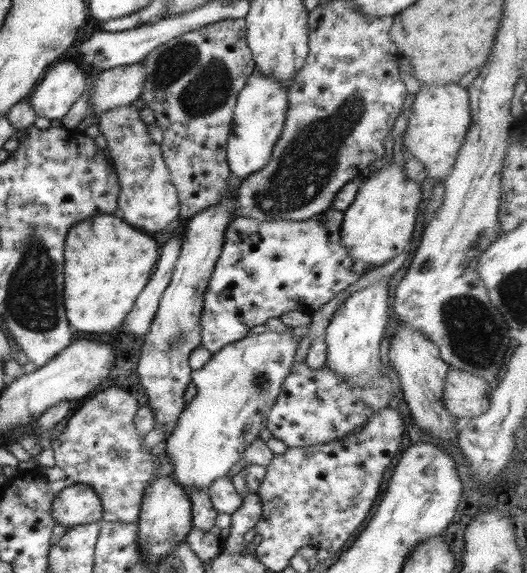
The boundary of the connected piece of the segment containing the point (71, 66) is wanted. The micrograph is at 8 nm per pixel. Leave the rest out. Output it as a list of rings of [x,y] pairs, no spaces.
[[[58,61],[37,84],[29,104],[39,118],[62,120],[85,89],[85,74],[71,61]]]

